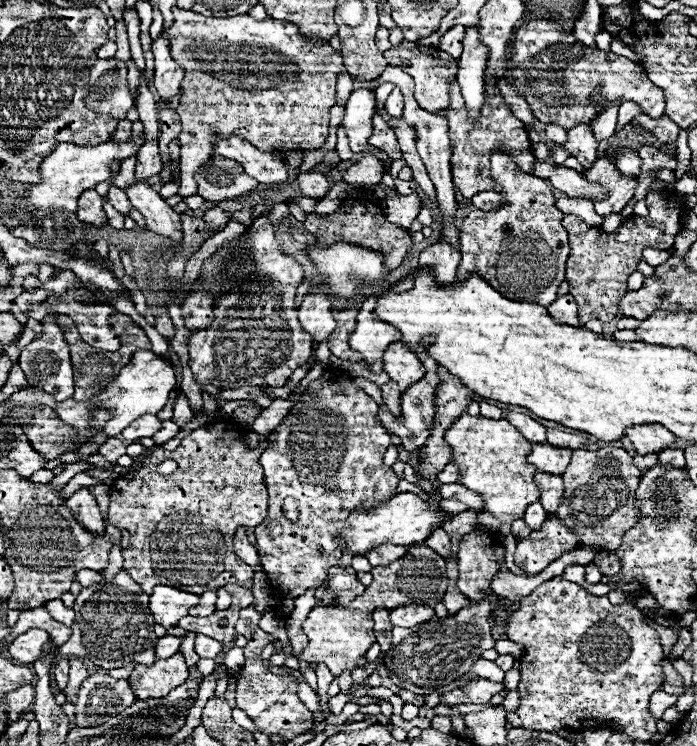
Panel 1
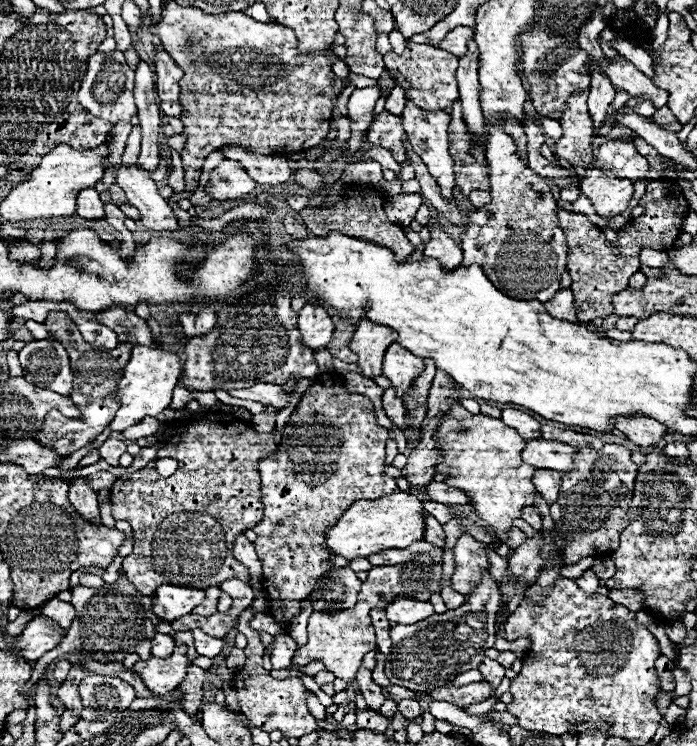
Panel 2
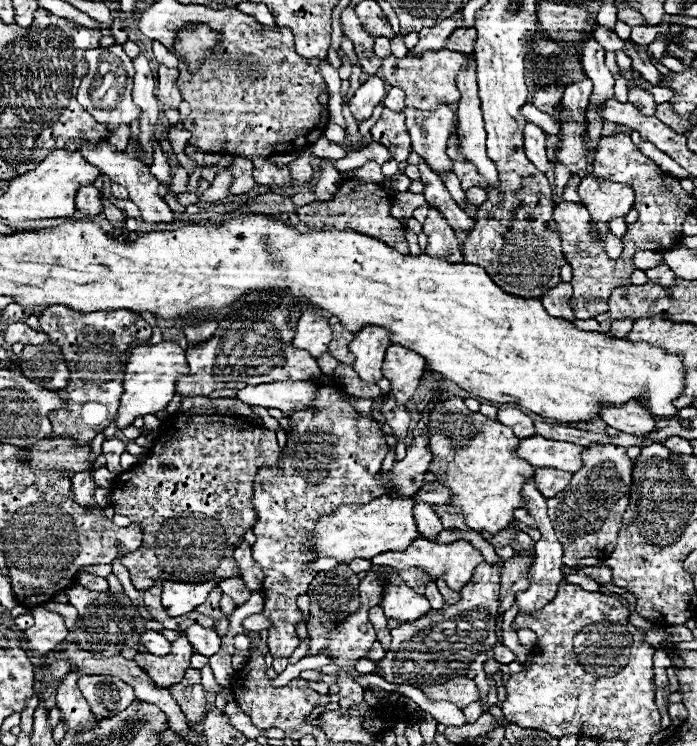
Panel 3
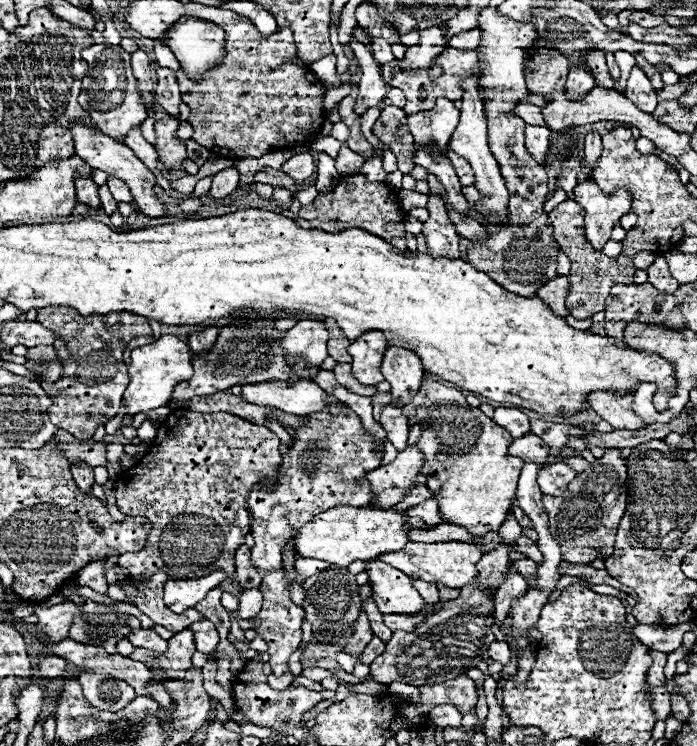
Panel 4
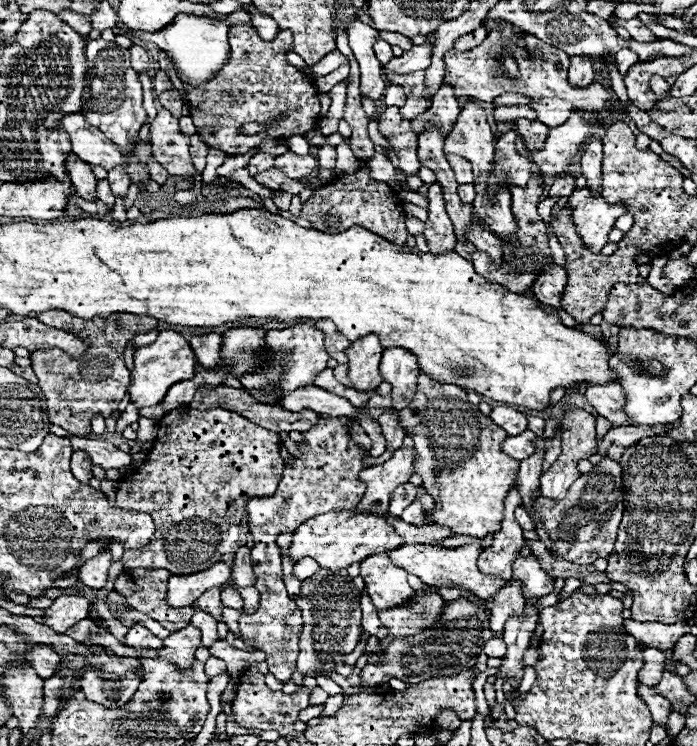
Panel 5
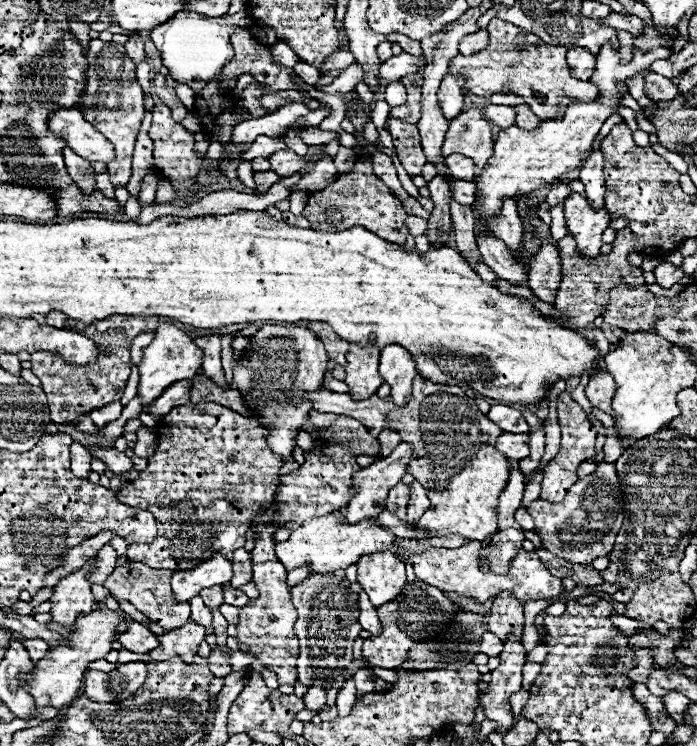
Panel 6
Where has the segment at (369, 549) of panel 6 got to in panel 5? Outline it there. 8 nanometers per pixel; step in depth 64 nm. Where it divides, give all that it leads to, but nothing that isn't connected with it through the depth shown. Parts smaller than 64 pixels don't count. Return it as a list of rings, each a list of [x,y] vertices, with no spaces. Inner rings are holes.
[[[332,510],[320,516],[306,520],[294,534],[292,544],[288,546],[288,556],[296,564],[306,556],[312,556],[324,570],[348,568],[354,562],[360,562],[368,556],[390,552],[392,548],[402,546],[402,538],[386,524],[384,516],[378,514],[356,514],[352,510]]]

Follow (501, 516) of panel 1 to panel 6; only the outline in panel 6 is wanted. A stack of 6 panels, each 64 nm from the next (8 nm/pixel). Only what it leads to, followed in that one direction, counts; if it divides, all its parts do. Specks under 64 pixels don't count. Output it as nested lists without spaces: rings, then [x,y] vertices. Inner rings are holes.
[[[416,376],[414,392],[406,406],[396,406],[392,400],[372,396],[370,400],[356,402],[348,394],[330,390],[310,392],[314,410],[344,414],[360,420],[374,438],[380,436],[384,426],[396,430],[402,442],[412,444],[414,452],[408,460],[408,472],[426,488],[430,508],[412,528],[422,530],[424,538],[442,538],[448,534],[460,534],[468,540],[484,542],[496,532],[496,504],[498,496],[508,482],[510,460],[496,452],[492,444],[500,436],[500,428],[478,410],[472,398],[458,386],[434,384]]]

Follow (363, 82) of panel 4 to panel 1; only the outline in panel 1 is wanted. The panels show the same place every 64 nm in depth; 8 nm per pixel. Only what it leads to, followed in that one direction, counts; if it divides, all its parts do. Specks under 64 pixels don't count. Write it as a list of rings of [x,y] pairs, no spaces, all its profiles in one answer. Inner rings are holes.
[[[352,90],[346,102],[344,128],[350,138],[350,150],[354,154],[368,146],[368,136],[372,134],[372,116],[376,114],[374,92],[372,90]]]

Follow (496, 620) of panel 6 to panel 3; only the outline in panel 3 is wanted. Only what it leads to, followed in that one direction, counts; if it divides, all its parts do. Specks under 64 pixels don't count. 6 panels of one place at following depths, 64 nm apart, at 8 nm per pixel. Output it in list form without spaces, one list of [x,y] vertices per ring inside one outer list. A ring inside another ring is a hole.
[[[518,554],[516,558],[510,558],[504,562],[502,572],[502,584],[500,584],[500,612],[506,612],[514,604],[514,594],[526,590],[530,586],[530,566],[532,558],[528,554]]]

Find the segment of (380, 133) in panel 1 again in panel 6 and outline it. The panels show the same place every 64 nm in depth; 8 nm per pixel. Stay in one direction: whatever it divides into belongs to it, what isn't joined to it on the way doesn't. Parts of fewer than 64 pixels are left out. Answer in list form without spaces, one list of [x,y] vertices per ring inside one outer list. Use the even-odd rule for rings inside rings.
[[[388,120],[388,132],[392,134],[396,154],[410,176],[420,176],[422,166],[426,164],[426,154],[420,144],[416,124],[404,124],[400,120]]]

